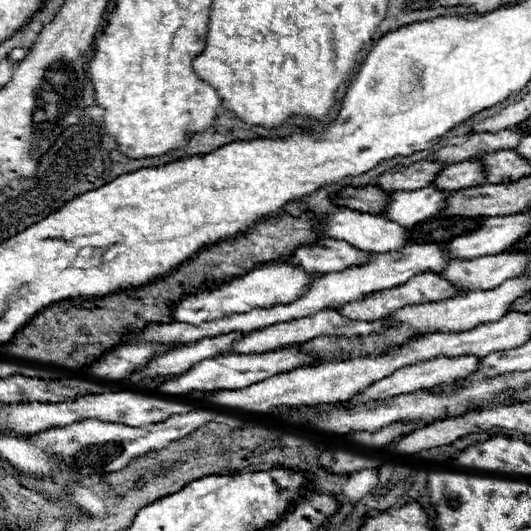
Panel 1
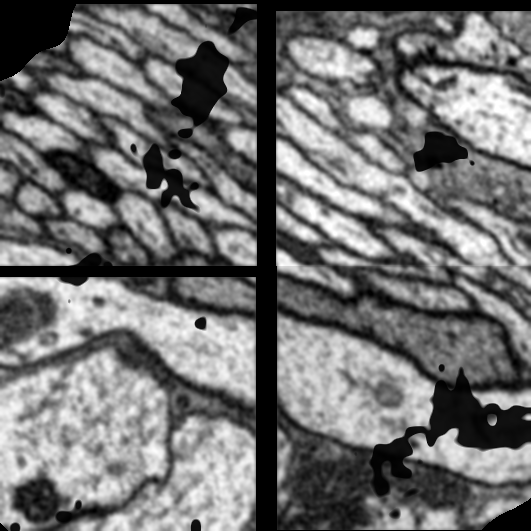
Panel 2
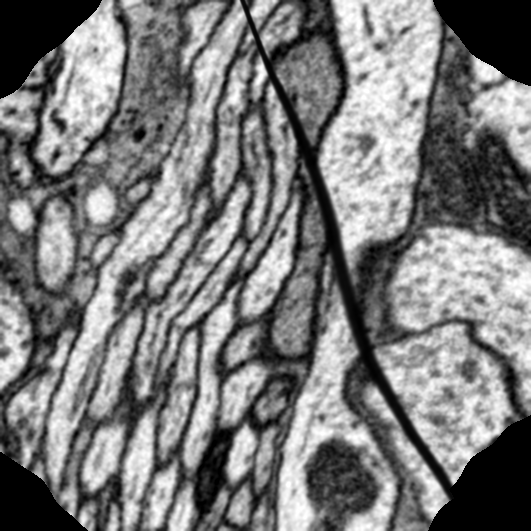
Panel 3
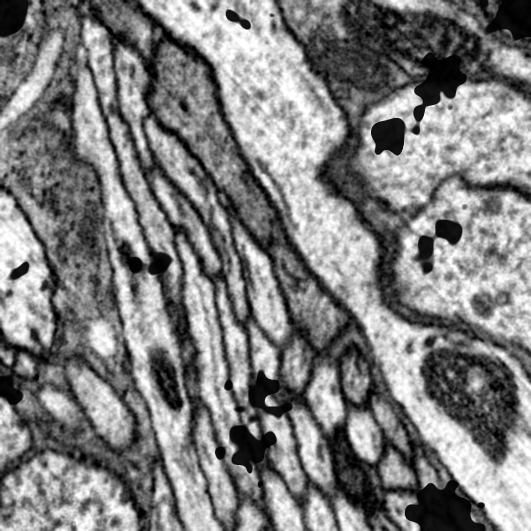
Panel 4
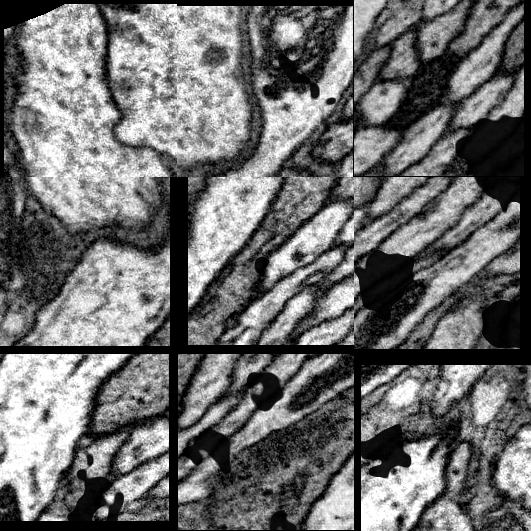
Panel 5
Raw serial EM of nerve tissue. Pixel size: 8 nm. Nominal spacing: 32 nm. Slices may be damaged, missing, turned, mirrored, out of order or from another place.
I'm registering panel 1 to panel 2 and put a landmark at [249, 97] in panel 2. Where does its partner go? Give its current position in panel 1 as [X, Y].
[381, 413]

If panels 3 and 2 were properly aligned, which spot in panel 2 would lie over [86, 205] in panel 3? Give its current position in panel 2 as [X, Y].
[361, 99]

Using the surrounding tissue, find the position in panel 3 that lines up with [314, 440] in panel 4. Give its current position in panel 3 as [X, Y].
[203, 433]

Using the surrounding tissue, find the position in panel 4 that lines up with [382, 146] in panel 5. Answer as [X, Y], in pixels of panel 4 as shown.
[326, 425]

